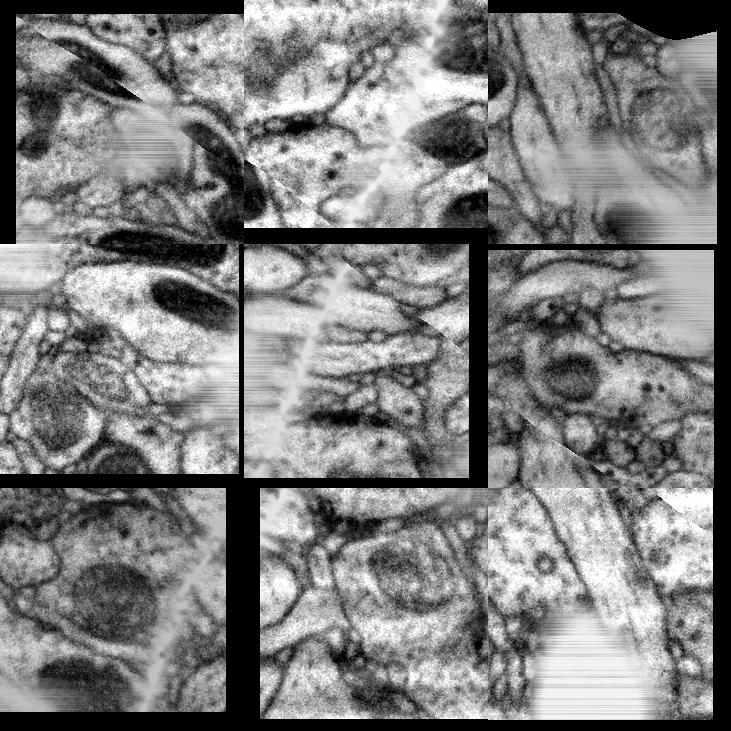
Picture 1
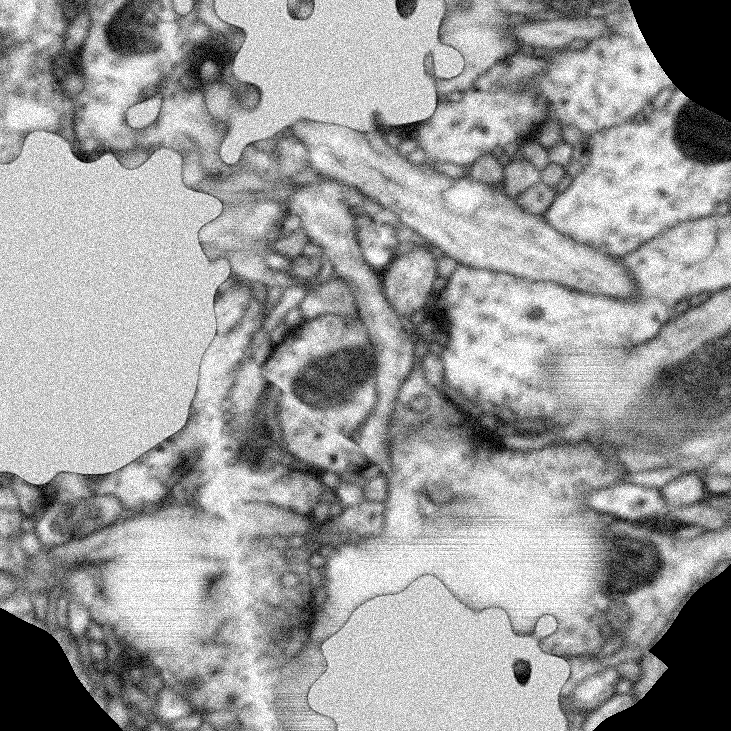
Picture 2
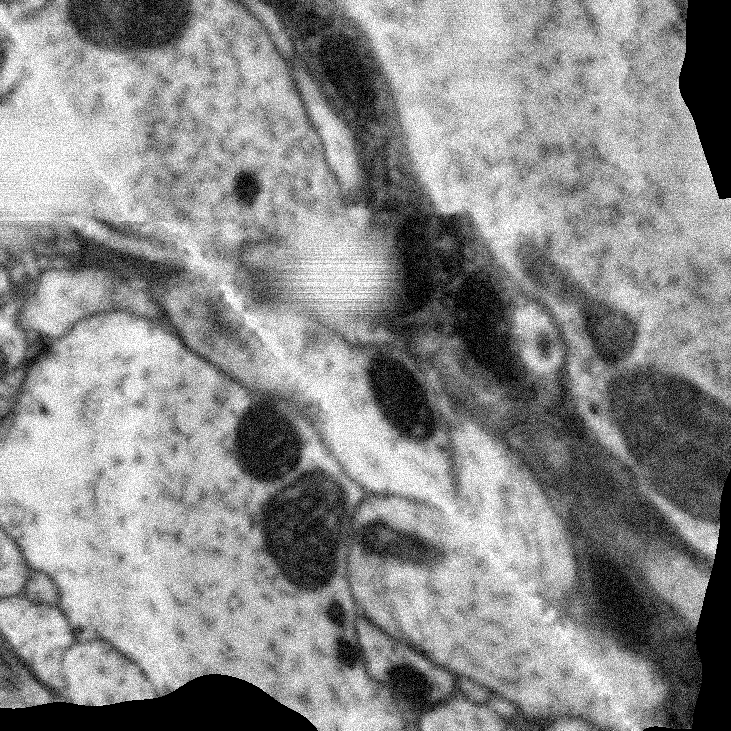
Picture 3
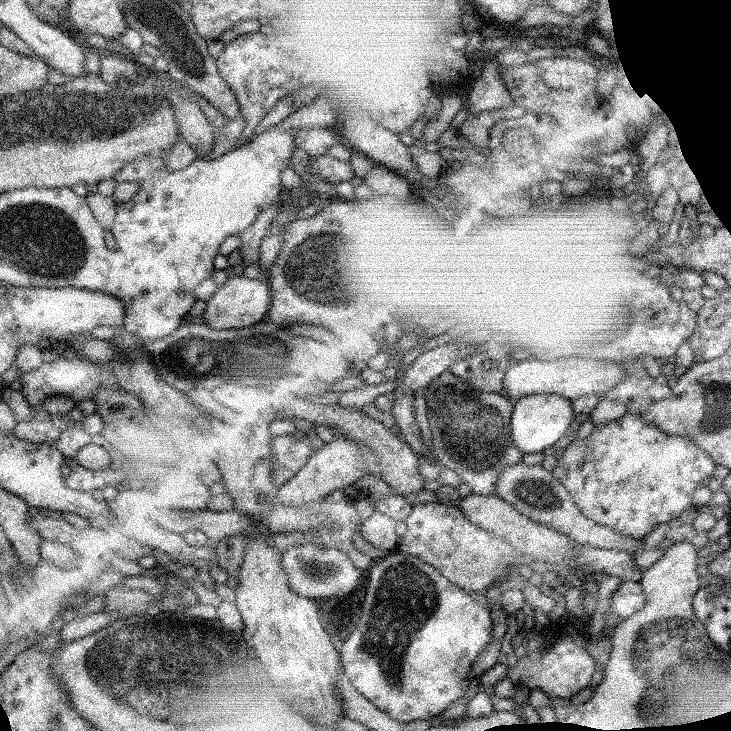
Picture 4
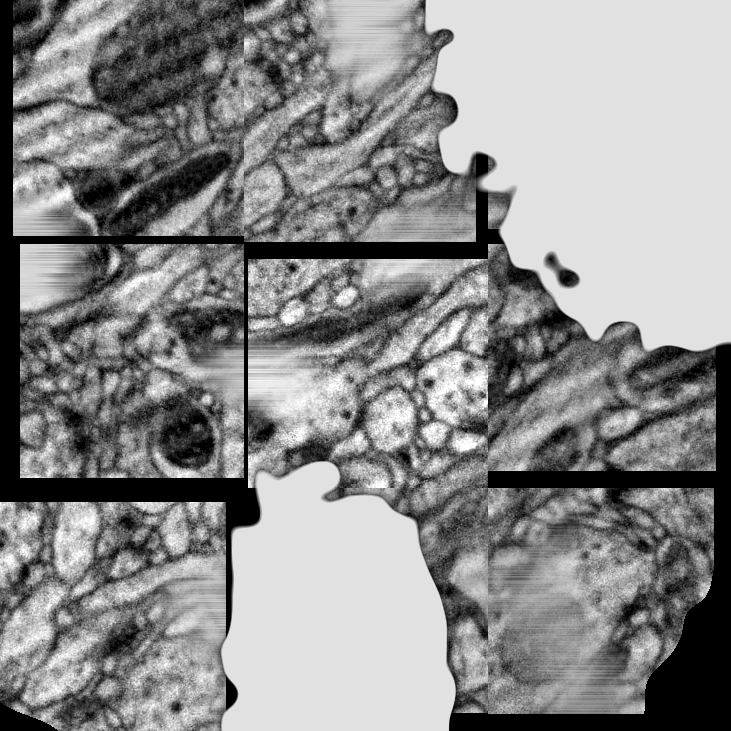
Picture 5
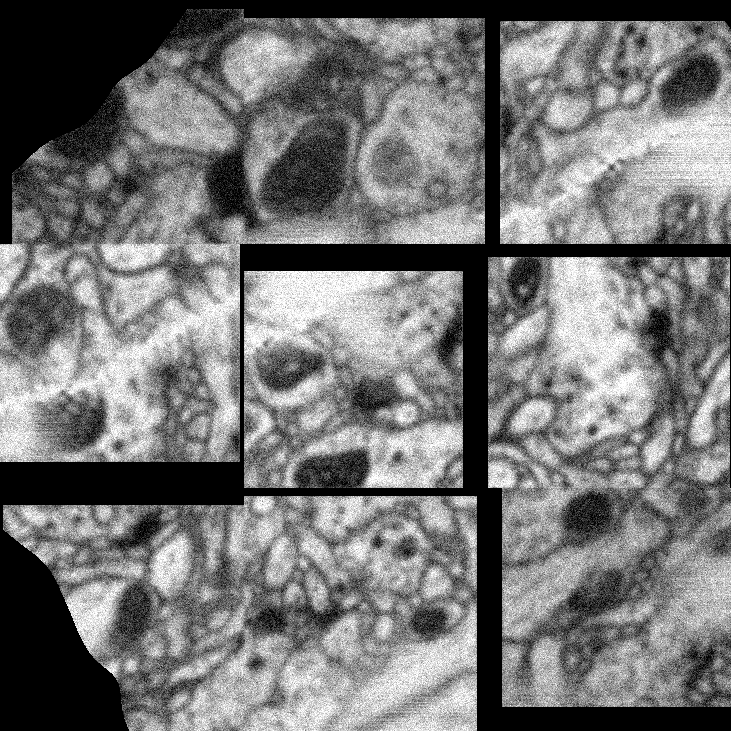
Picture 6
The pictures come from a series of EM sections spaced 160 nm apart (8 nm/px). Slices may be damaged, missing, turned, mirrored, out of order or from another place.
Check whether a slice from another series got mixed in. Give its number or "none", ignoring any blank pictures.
3

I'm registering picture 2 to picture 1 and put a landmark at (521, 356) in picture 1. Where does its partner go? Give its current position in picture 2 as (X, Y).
(397, 156)

